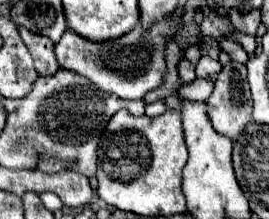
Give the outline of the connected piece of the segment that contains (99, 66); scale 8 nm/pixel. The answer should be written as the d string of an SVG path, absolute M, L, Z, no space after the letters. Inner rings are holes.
M166 17L166 19L160 19L158 23L152 23L150 27L144 29L144 35L138 23L130 33L114 39L110 47L110 41L90 41L68 29L62 35L60 43L54 45L54 55L62 69L84 75L86 79L90 79L92 83L96 83L100 89L108 93L114 93L124 99L140 101L148 91L164 83L164 77L168 73L166 47L170 41L174 41L180 35L180 31L182 31L182 21L178 21L176 17ZM168 31L174 31L174 33L168 35Z

